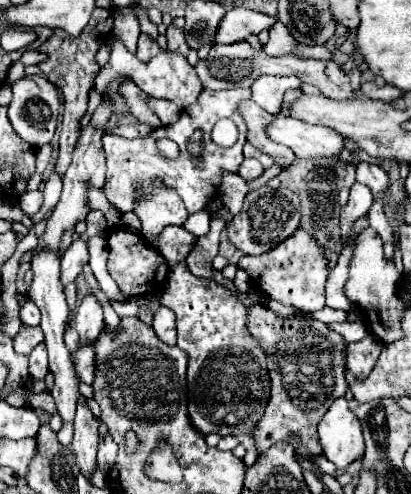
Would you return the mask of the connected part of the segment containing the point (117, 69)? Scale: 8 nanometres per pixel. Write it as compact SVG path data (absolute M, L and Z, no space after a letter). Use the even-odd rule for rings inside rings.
M112 39L112 53L110 53L110 59L108 63L100 69L96 81L94 81L94 89L98 93L106 93L108 85L114 81L114 79L120 79L120 77L130 77L134 79L134 83L150 97L158 97L158 99L168 99L172 103L176 103L180 109L184 107L190 107L196 97L200 95L200 91L204 89L194 67L188 63L188 59L184 55L176 55L176 51L168 51L164 49L162 53L158 53L156 57L152 57L148 63L140 61L136 55L128 53L124 43L120 39Z

